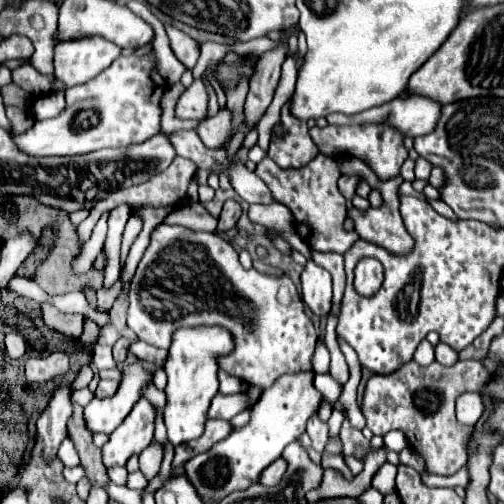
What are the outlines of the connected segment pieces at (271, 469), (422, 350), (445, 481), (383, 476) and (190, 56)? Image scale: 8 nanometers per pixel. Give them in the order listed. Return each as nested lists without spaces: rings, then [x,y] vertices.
[[[278,458],[276,462],[272,462],[262,474],[260,474],[260,484],[262,486],[276,486],[282,480],[282,474],[286,470],[286,462],[282,458]]]
[[[422,340],[420,346],[414,352],[414,362],[418,362],[420,366],[428,366],[434,362],[434,346],[428,340]]]
[[[464,466],[462,470],[458,470],[454,476],[436,476],[436,474],[428,474],[422,476],[424,484],[428,486],[452,486],[452,488],[462,488],[466,490],[470,484],[470,474],[468,474],[468,466]]]
[[[382,464],[378,472],[372,478],[372,486],[378,488],[382,494],[394,492],[394,478],[396,478],[396,466],[394,464]]]
[[[164,24],[166,34],[170,38],[170,46],[176,54],[176,58],[185,65],[187,69],[193,69],[200,56],[200,48],[198,44],[184,32],[180,32],[178,28],[174,28],[172,24]]]

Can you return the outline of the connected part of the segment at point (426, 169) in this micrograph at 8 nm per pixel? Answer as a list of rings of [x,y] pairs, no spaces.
[[[418,158],[418,160],[416,160],[414,167],[416,179],[428,181],[431,170],[432,165],[430,164],[430,162],[428,162],[428,160],[426,160],[426,158]]]

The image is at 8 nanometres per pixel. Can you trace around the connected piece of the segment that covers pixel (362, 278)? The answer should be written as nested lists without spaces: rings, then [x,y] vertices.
[[[362,258],[354,270],[354,288],[362,296],[372,296],[382,286],[382,264],[376,258]]]

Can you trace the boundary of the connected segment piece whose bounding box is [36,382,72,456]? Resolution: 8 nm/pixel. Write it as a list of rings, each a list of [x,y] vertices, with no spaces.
[[[72,382],[58,384],[54,388],[52,400],[48,402],[48,406],[44,408],[44,412],[38,418],[38,424],[36,424],[38,438],[42,438],[44,444],[48,444],[48,456],[56,456],[60,442],[68,434],[66,424],[72,416],[70,396],[72,396]]]

